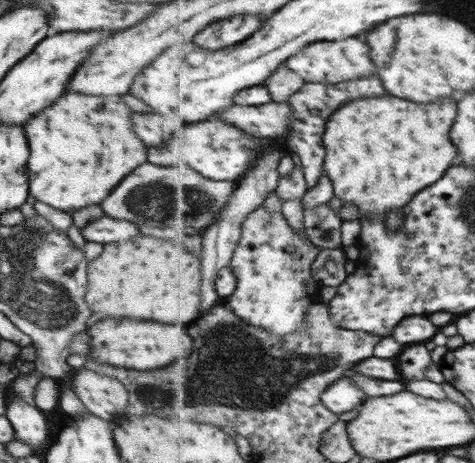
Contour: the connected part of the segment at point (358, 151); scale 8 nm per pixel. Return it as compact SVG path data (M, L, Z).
M386 96L386 98L366 98L352 102L352 106L343 106L340 114L334 114L332 122L327 124L325 143L328 144L328 156L325 175L332 178L336 186L335 194L344 205L352 204L359 209L359 218L377 216L388 212L390 208L408 207L420 190L436 184L446 176L458 158L458 148L454 146L450 134L458 118L458 104L436 102L436 104L416 104L404 98Z

